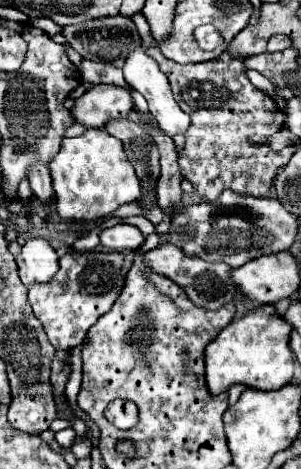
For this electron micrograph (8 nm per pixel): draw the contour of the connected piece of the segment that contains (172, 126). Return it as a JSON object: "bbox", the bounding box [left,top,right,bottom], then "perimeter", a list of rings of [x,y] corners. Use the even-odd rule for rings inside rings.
{"bbox":[124,41,190,135],"perimeter":[[[140,41],[140,45],[128,55],[126,63],[124,63],[124,77],[128,81],[128,85],[132,89],[136,89],[138,93],[144,95],[144,99],[148,101],[150,105],[150,113],[156,117],[158,125],[170,133],[170,135],[176,135],[176,133],[186,133],[188,125],[190,125],[190,117],[178,107],[178,103],[174,101],[172,97],[172,89],[170,89],[170,83],[166,79],[166,75],[160,71],[160,65],[146,53],[146,47],[144,43]]]}

